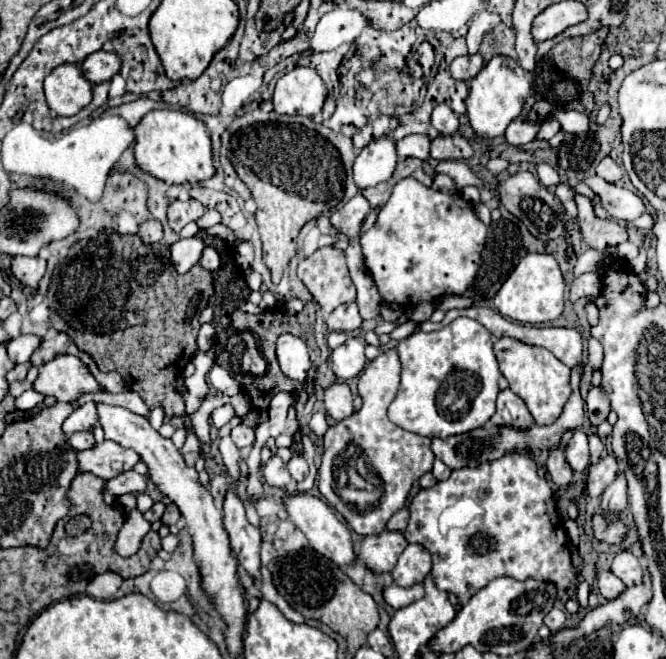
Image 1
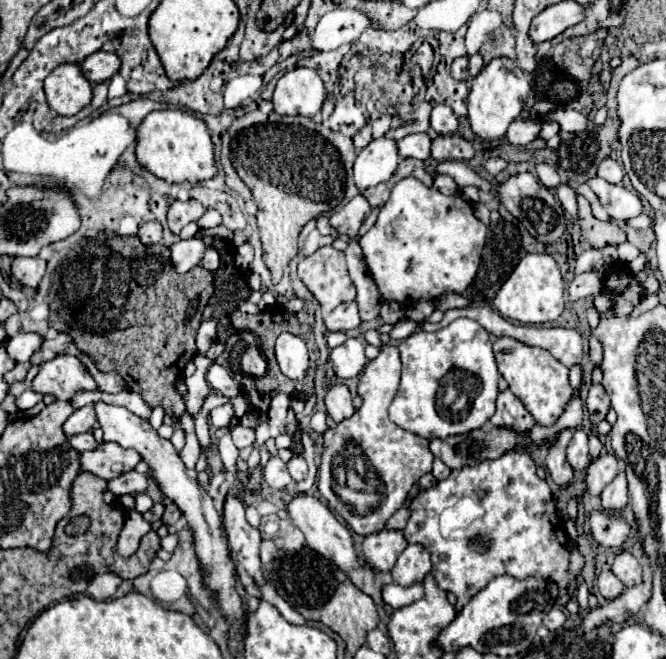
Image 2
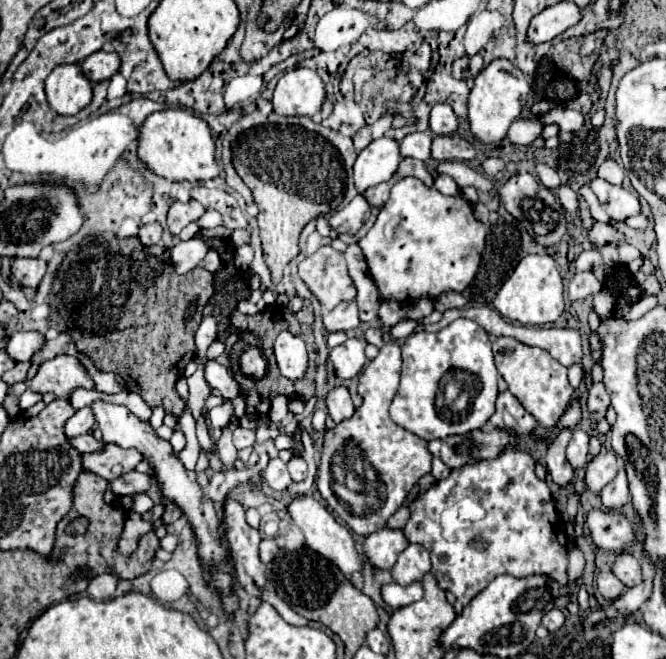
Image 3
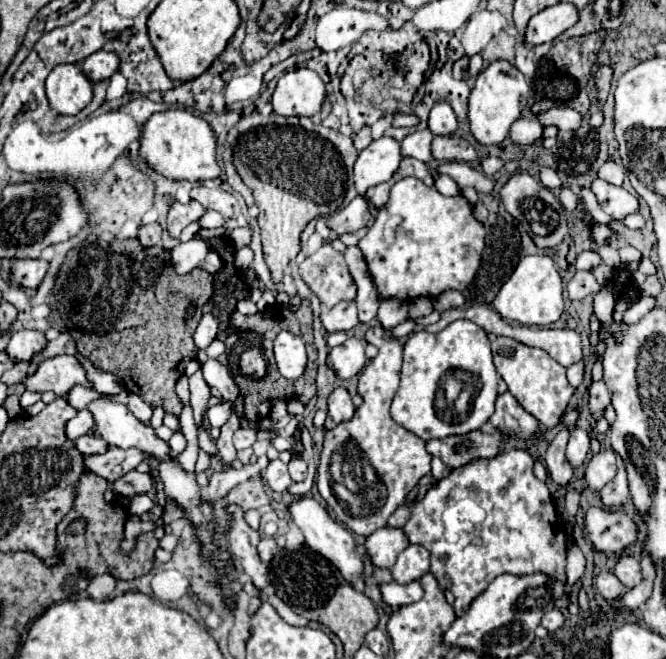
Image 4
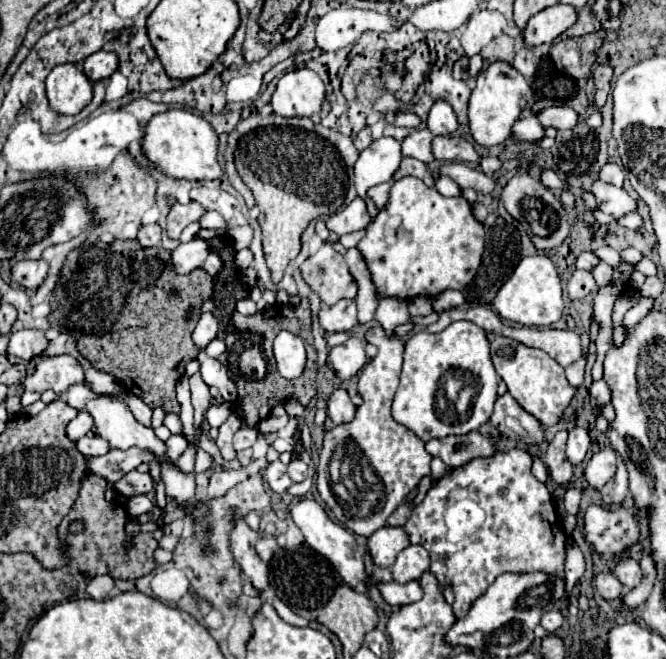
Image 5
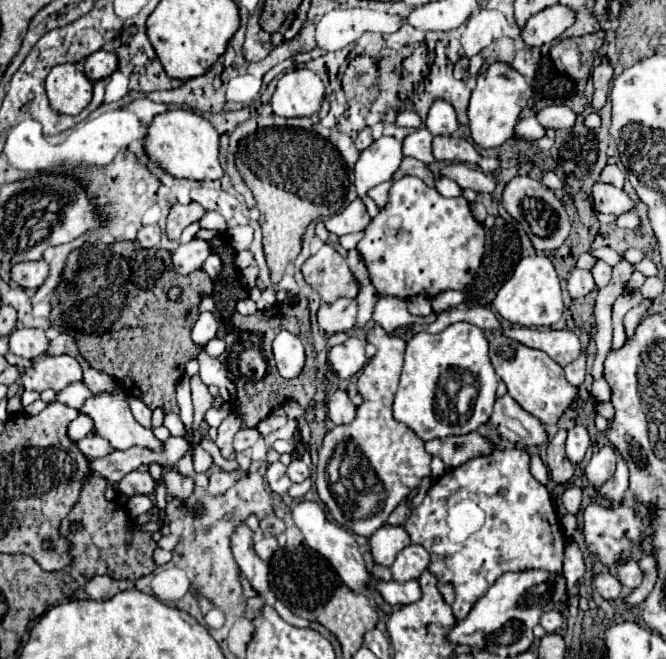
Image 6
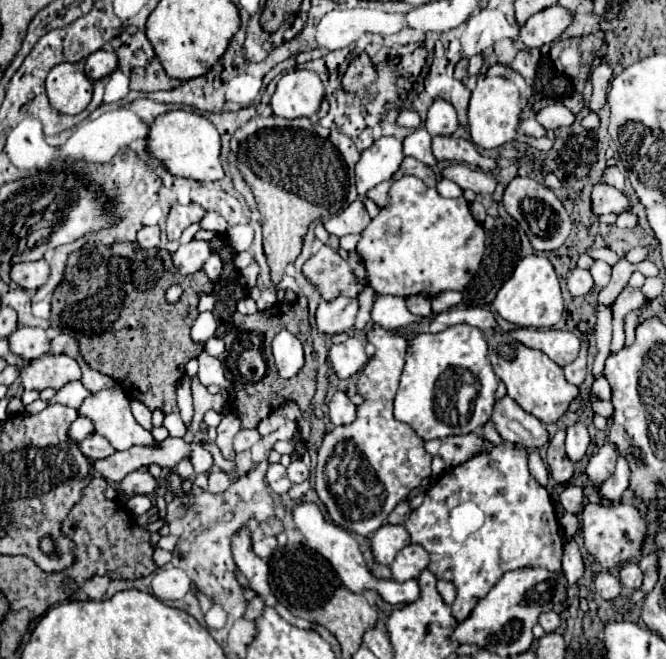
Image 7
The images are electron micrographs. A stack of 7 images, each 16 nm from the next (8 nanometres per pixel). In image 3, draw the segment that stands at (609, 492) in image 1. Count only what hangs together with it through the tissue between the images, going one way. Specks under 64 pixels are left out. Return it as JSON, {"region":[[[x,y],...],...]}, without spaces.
{"region":[[[620,468],[616,478],[602,488],[600,498],[602,498],[604,508],[608,508],[608,510],[622,508],[628,502],[628,480],[626,480],[626,470],[624,468]]]}

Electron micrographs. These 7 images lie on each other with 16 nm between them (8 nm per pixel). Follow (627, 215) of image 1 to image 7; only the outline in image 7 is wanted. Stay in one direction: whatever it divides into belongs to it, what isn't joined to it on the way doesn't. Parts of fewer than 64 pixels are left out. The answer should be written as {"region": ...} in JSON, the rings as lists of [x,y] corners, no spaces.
{"region":[[[596,184],[592,188],[592,198],[590,200],[592,200],[590,208],[592,208],[594,216],[602,216],[602,214],[610,214],[610,212],[622,214],[624,210],[630,208],[628,198],[608,184]]]}

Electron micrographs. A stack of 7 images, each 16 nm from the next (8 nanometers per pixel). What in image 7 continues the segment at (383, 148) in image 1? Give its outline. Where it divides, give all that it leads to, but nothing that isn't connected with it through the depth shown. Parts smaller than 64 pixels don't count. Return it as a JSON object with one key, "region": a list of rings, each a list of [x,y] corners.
{"region":[[[388,136],[378,138],[372,148],[364,150],[358,164],[356,164],[356,186],[358,194],[363,197],[362,202],[371,218],[380,212],[380,209],[367,198],[366,193],[370,188],[378,186],[384,180],[392,180],[392,174],[400,168],[404,160],[402,140]]]}

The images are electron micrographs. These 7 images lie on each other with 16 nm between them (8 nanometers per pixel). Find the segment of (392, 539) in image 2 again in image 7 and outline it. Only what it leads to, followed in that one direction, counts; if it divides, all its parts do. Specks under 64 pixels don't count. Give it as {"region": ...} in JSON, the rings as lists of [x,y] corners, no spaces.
{"region":[[[386,522],[384,526],[380,526],[374,532],[370,544],[372,544],[372,552],[374,552],[376,562],[392,564],[396,552],[400,552],[400,548],[410,544],[410,536],[402,524],[388,524]]]}

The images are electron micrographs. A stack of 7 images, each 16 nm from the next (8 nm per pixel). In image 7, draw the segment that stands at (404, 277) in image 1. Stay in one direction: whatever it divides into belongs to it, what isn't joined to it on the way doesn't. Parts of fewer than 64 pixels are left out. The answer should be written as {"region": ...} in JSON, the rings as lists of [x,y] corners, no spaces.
{"region":[[[402,176],[390,188],[388,208],[382,208],[362,232],[356,252],[366,266],[368,284],[376,294],[392,294],[402,298],[424,294],[432,298],[444,290],[462,290],[474,278],[484,254],[484,230],[472,218],[464,198],[444,198],[436,188],[426,188],[420,178]]]}

